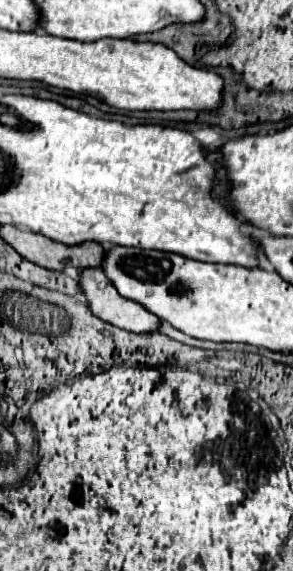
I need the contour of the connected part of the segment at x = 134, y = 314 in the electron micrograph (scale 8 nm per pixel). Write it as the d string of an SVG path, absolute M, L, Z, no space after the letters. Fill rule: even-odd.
M98 267L80 269L78 285L86 295L90 311L98 319L132 333L152 333L158 329L160 321L156 319L156 315L152 315L138 303L120 297Z

